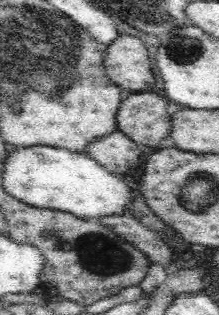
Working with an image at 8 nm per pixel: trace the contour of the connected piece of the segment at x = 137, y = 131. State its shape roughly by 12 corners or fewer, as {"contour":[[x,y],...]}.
{"contour":[[124,94],[115,123],[135,143],[169,140],[167,101]]}

